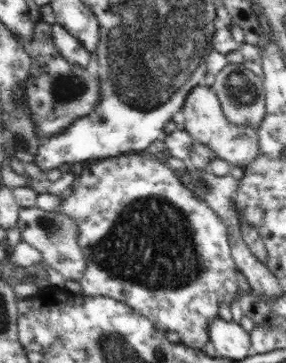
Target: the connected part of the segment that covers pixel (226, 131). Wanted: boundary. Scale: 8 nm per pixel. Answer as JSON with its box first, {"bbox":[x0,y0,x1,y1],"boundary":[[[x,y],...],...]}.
{"bbox":[181,85,259,169],"boundary":[[[206,85],[194,87],[186,98],[181,112],[186,119],[184,120],[185,131],[196,139],[196,142],[217,152],[217,159],[242,169],[256,159],[259,152],[259,137],[256,134],[258,129],[255,126],[235,126],[229,122],[223,114],[222,104],[213,87]]]}

